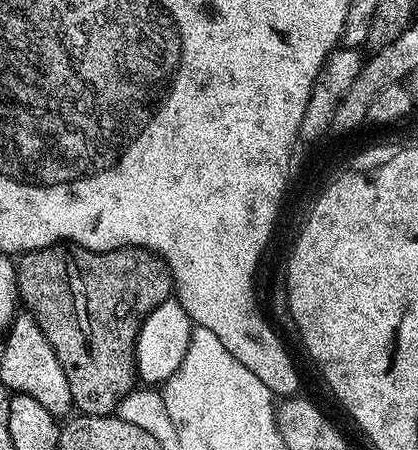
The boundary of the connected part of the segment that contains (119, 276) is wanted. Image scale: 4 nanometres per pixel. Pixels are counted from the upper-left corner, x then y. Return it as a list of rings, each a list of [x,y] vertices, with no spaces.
[[[72,243],[48,245],[42,249],[33,249],[29,253],[20,254],[17,266],[17,296],[20,304],[24,306],[29,314],[39,323],[43,335],[47,335],[47,343],[55,351],[59,363],[63,367],[63,375],[67,375],[67,383],[71,383],[71,395],[73,396],[74,406],[82,414],[90,413],[100,417],[110,416],[116,410],[117,405],[125,396],[135,389],[135,366],[133,363],[133,344],[137,341],[137,336],[141,330],[141,325],[159,307],[159,303],[170,300],[174,296],[173,276],[167,267],[167,263],[157,253],[152,253],[149,249],[140,249],[134,245],[128,245],[122,249],[112,249],[111,251],[91,251],[82,245]]]

